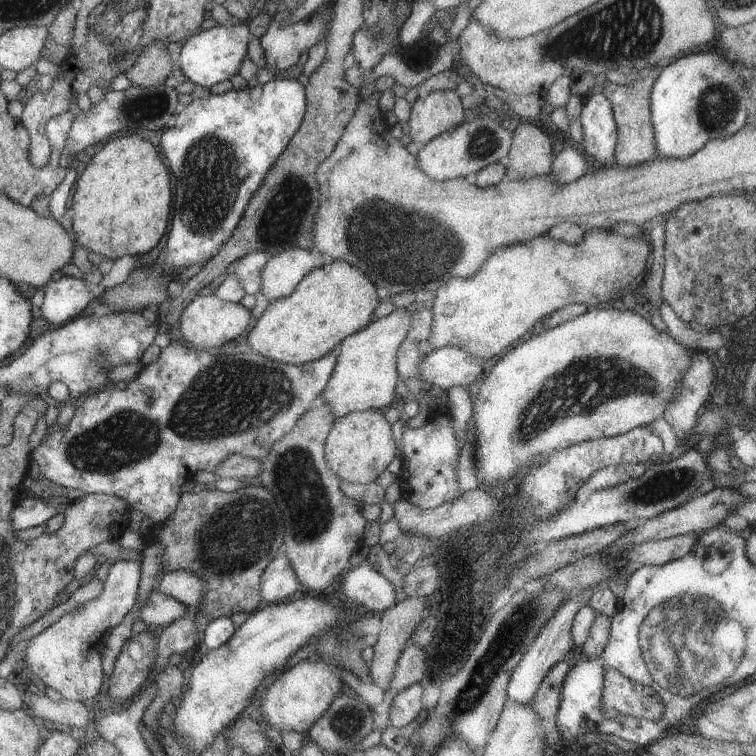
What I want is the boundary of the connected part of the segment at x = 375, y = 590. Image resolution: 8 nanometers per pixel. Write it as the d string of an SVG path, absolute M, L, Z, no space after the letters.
M363 560L353 570L344 572L344 579L339 584L343 600L363 608L366 614L379 615L395 602L395 588L378 571L373 570L369 562Z

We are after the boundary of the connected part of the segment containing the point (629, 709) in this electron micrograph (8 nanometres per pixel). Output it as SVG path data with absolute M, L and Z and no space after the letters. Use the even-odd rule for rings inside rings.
M605 666L599 710L608 721L614 721L617 716L630 716L655 722L661 718L665 706L652 688L635 684Z

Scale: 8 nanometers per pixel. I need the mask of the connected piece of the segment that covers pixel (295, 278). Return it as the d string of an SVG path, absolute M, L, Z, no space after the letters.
M287 248L277 256L269 257L261 270L261 294L268 301L289 296L297 283L313 268L322 266L307 250L301 248Z

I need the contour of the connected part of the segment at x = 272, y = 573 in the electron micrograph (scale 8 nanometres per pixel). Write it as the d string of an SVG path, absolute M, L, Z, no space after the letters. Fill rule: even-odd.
M280 551L267 564L261 575L259 594L262 604L275 604L281 602L283 598L289 598L299 588L299 583L293 568L289 566L289 560Z

